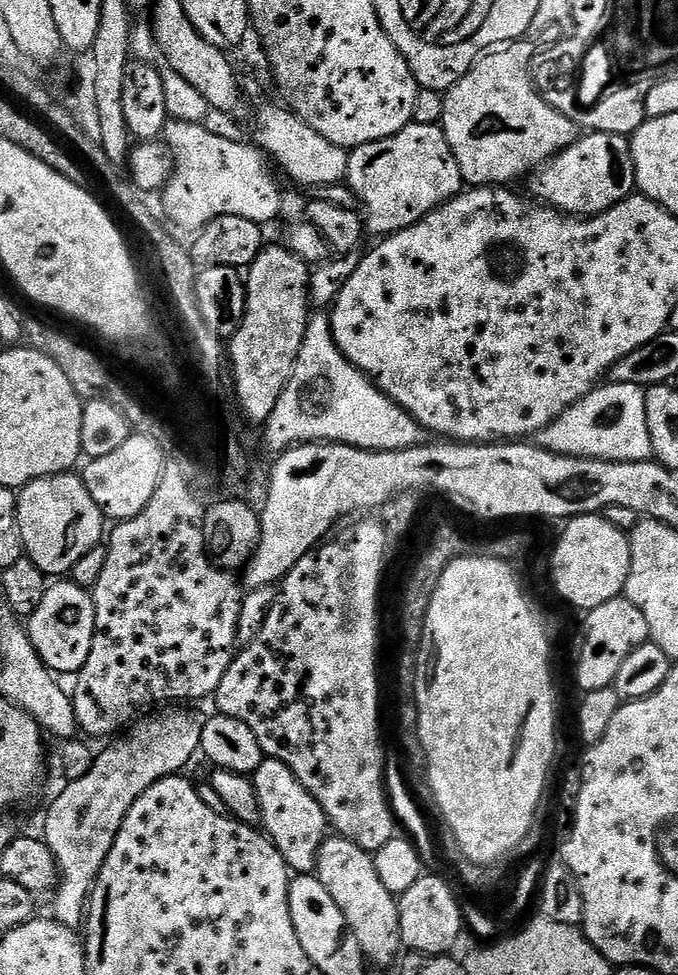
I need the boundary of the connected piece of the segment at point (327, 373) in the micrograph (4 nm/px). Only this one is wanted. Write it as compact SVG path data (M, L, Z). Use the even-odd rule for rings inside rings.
M312 314L308 317L306 338L302 338L302 350L298 350L298 358L294 362L294 370L282 390L282 398L278 398L276 412L262 425L264 444L279 454L287 448L295 448L297 444L345 444L371 452L397 452L407 448L417 448L425 443L424 428L402 406L398 406L381 388L376 387L364 373L345 358L342 350L332 340L332 322L327 315ZM284 412L304 412L304 432L300 432L300 420L296 416L287 416Z

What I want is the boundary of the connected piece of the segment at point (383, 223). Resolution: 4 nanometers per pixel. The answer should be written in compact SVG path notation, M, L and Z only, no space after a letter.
M410 123L390 138L382 138L378 142L366 142L351 149L348 153L346 183L356 195L359 207L366 217L367 231L371 235L373 232L376 238L390 236L398 230L414 226L419 220L426 218L426 214L430 214L448 200L453 200L466 188L462 170L458 170L458 158L454 158L454 150L450 150L450 142L446 142L446 134L440 124L422 126Z

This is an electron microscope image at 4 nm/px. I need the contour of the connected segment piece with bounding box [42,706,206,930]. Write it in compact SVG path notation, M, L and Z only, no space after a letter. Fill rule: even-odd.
M168 706L137 719L126 734L113 739L111 745L97 755L89 774L69 781L51 804L44 820L42 839L56 859L59 880L51 897L51 915L59 924L73 930L79 929L79 924L81 927L92 885L110 854L110 846L114 846L114 838L130 806L134 806L136 799L150 790L154 782L183 773L192 755L200 752L206 716L192 708L195 707Z

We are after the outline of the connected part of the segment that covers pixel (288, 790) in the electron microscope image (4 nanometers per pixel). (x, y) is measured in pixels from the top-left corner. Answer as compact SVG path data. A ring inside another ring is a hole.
M266 758L251 777L260 806L260 824L269 840L282 854L289 869L296 874L312 874L316 871L316 859L320 848L330 832L328 815L318 806L318 802L294 778L286 765L277 760Z

